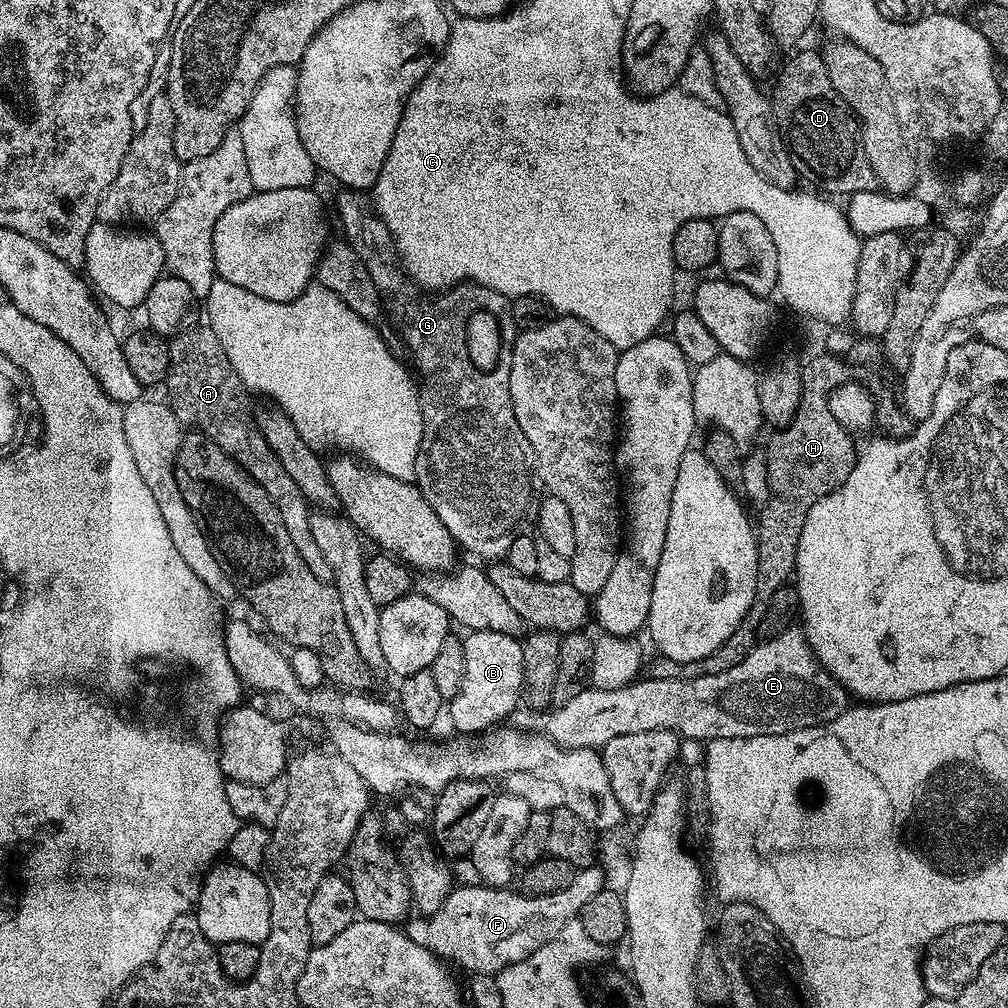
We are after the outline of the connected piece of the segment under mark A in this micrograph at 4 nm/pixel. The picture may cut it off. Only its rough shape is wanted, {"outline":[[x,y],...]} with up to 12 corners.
{"outline":[[207,324],[168,345],[167,403],[278,506],[314,578],[310,505]]}

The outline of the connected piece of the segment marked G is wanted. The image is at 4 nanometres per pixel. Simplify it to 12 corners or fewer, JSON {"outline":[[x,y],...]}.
{"outline":[[336,212],[420,376],[415,485],[461,549],[507,557],[536,459],[510,402],[509,297],[431,300],[390,230]]}

